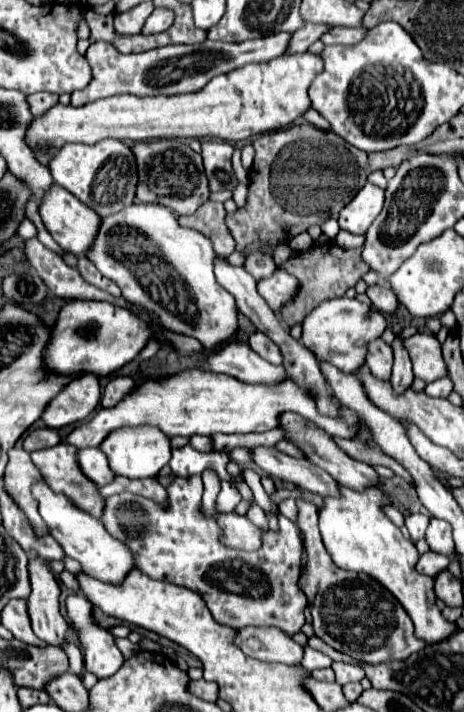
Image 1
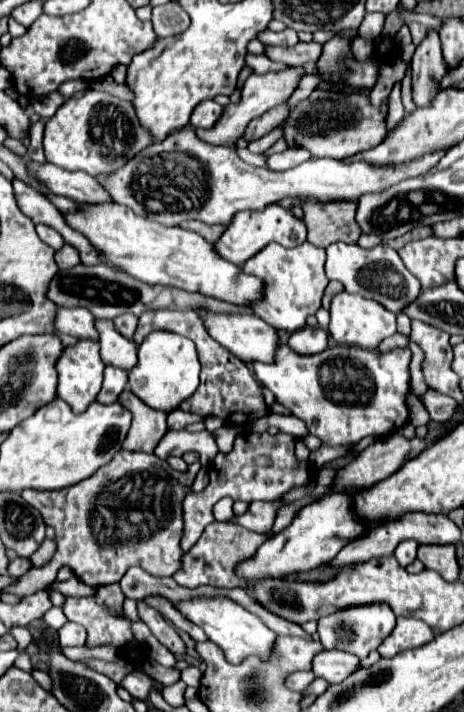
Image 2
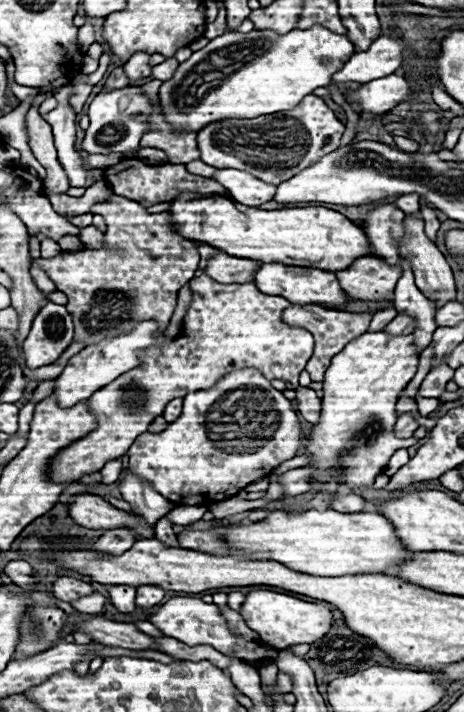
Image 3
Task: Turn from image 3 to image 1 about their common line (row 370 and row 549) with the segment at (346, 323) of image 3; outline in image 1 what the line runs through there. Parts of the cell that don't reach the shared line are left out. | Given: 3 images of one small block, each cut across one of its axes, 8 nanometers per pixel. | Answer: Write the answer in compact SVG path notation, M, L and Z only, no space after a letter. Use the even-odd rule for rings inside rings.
M296 500L296 504L298 526L306 534L308 550L308 564L300 578L300 588L310 602L316 636L334 650L370 664L406 660L410 654L422 650L426 642L414 636L414 624L402 604L376 580L334 566L318 530L318 508L304 500Z

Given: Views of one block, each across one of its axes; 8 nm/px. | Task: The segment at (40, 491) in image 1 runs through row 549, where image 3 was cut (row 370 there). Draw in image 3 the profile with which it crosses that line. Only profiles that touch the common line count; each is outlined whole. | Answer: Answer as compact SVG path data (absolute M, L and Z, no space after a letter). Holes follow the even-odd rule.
M146 320L146 322L140 322L138 328L132 330L132 334L112 338L110 342L108 340L100 342L98 346L86 346L76 356L72 356L68 360L66 368L62 370L62 374L56 378L56 386L52 392L56 396L58 406L68 408L68 406L74 406L78 402L84 402L86 398L90 398L90 394L94 394L96 390L100 390L102 386L106 386L114 378L118 378L118 374L138 366L136 350L142 350L142 348L146 348L150 344L158 344L158 342L170 342L170 338L166 338L164 332L160 336L152 336L154 330L156 330L156 322Z

